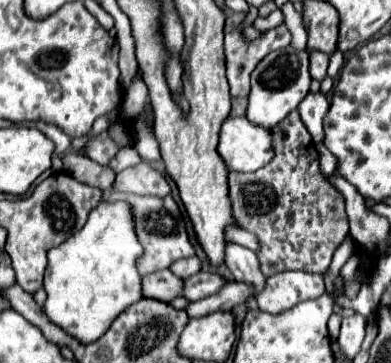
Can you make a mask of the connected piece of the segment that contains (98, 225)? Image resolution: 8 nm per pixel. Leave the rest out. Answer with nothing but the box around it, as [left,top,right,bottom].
[44,202,142,344]

